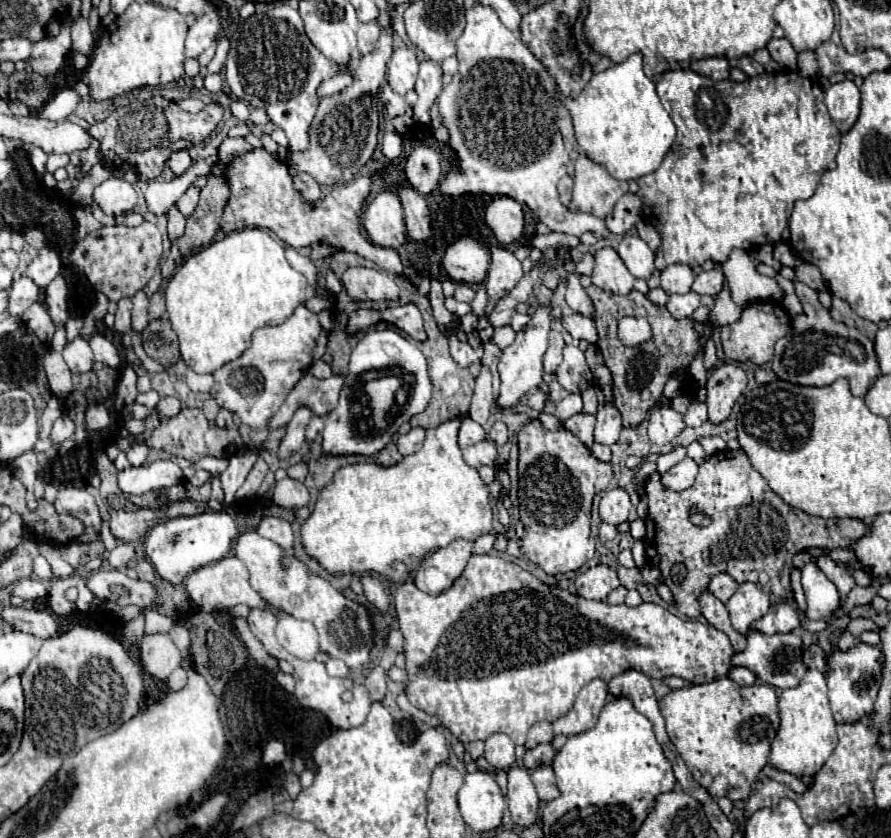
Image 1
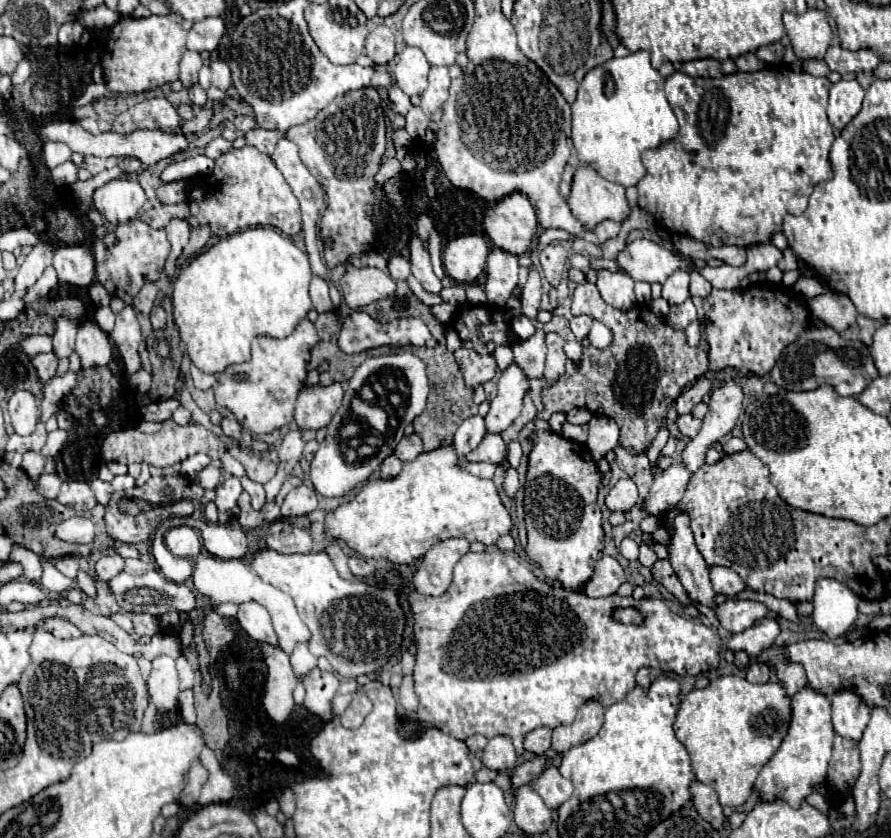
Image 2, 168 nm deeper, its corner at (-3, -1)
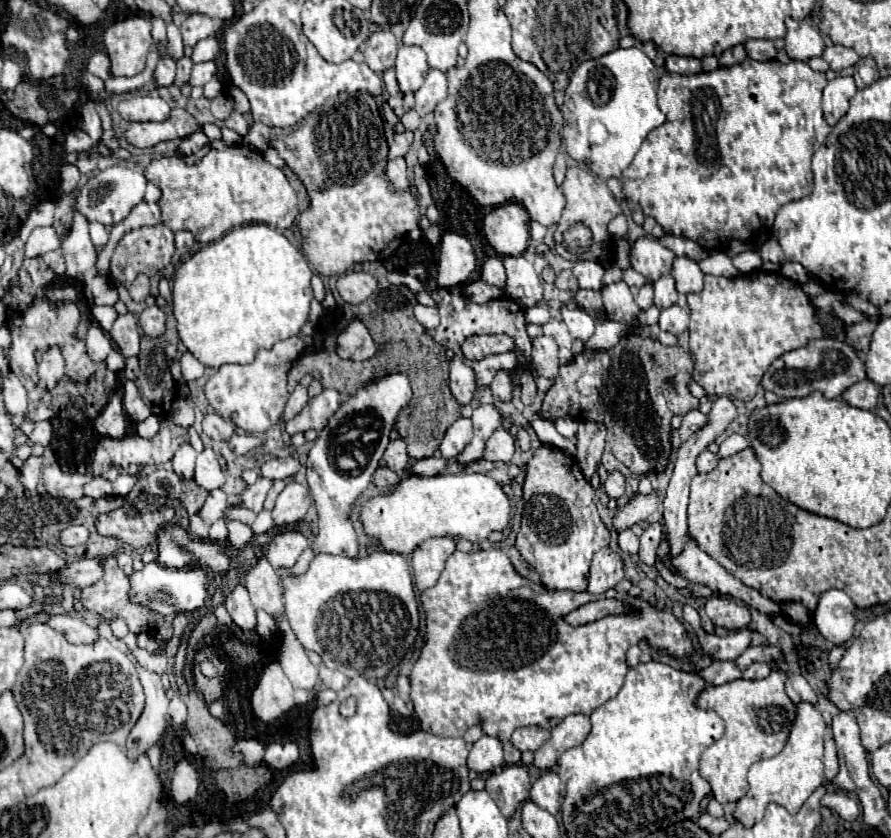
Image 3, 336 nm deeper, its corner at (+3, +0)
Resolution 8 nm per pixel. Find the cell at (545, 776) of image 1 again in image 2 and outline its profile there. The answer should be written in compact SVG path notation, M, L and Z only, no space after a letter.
M554 765L540 773L540 777L532 783L532 789L536 789L550 809L558 809L572 795L572 783L564 779Z

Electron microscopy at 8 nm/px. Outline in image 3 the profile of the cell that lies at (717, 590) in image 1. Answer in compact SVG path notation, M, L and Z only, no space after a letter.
M690 538L688 548L686 548L680 556L676 556L676 558L668 558L668 542L664 542L664 544L660 544L660 546L658 546L658 554L662 556L662 560L664 560L664 564L666 564L666 566L674 566L674 568L678 568L680 576L684 576L684 578L686 578L686 580L690 580L690 582L704 584L704 586L708 586L708 588L712 588L712 590L720 592L720 594L734 596L734 598L738 598L738 600L746 602L748 606L756 608L758 612L764 612L764 614L778 614L778 612L780 612L780 606L778 606L776 602L772 602L770 598L764 598L758 590L754 590L754 588L746 586L746 584L744 584L744 582L740 582L736 576L732 576L730 572L726 572L726 568L722 568L722 566L714 560L714 558L710 558L706 552L702 552L702 550L698 548L698 544L694 544L694 540L692 540L692 538Z

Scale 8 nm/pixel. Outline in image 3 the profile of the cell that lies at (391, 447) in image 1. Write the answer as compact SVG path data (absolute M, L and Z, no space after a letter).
M380 466L376 472L374 472L374 484L380 488L380 490L386 490L386 488L392 488L396 486L400 480L400 476L390 470L388 466Z

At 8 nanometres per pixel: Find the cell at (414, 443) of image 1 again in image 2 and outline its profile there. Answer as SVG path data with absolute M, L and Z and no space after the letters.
M412 433L408 437L402 437L398 447L394 449L394 455L400 461L414 461L420 453L422 453L422 441L420 441L420 437L416 433Z

